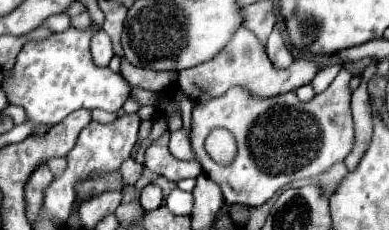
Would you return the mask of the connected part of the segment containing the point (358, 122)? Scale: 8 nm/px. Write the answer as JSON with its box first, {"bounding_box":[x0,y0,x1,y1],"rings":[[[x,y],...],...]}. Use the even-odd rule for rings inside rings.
{"bounding_box":[346,82,372,170],"rings":[[[364,82],[352,94],[352,116],[354,116],[354,148],[346,156],[348,170],[356,168],[356,164],[360,162],[360,158],[372,138],[372,108],[368,102],[368,92],[366,92]]]}

